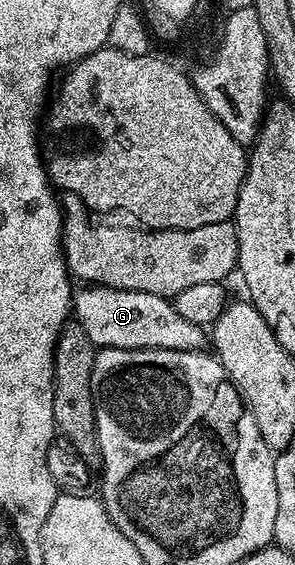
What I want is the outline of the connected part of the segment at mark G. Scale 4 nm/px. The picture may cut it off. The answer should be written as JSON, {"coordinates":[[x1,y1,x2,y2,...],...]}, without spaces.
{"coordinates":[[88,285,79,289,73,294,73,318,96,348,203,350,208,345,208,331,193,324,193,320,185,320,170,298,140,290,114,290,108,286]]}

